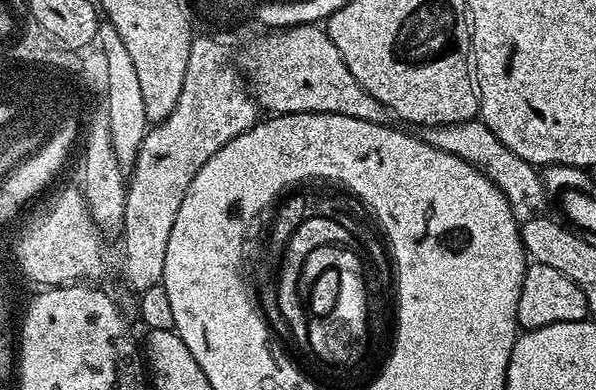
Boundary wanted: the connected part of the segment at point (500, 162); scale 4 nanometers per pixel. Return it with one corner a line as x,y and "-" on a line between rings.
482,120
445,124
444,126
425,126
422,127
421,137
423,141
428,142
433,148
437,148
441,152
449,152
453,156
465,160
471,166
477,167
511,201
512,207
520,208
519,206
524,206
525,209
531,210
527,212
538,211
535,209
542,204
543,198
545,198
540,171
536,167
529,165
525,160
521,160
521,156
517,156
517,152
509,152
509,148
505,148
505,144
501,144
501,140
497,140
495,133

